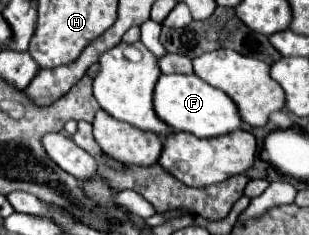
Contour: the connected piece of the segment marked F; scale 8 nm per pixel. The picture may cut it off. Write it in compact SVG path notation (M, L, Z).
M161 75L155 85L155 113L175 131L187 131L197 137L221 137L243 127L241 115L231 97L211 87L197 75Z

